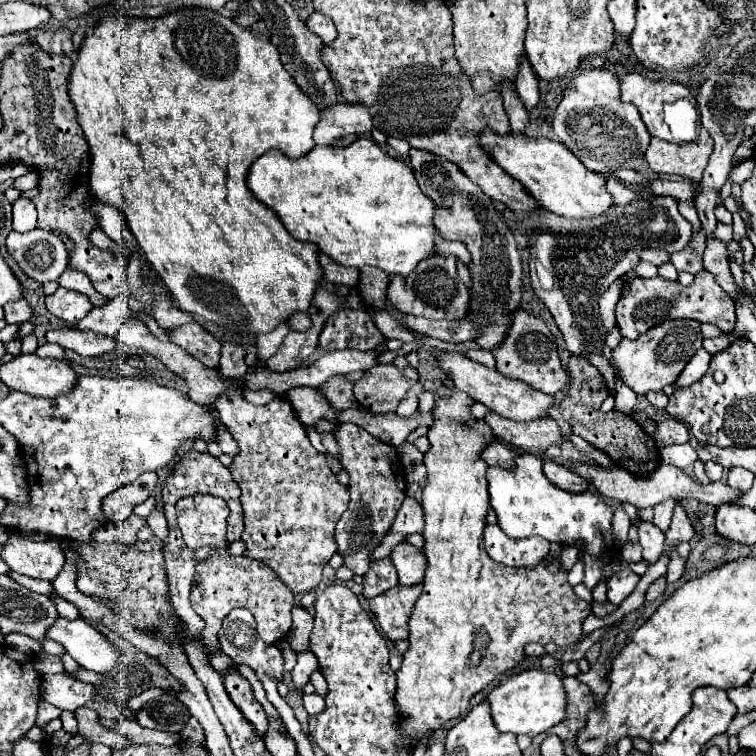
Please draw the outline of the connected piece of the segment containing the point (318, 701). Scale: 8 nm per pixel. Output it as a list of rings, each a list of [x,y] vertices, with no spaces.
[[[305,694],[303,704],[305,704],[305,710],[309,716],[315,716],[315,714],[323,712],[323,708],[325,708],[325,700],[319,694]]]

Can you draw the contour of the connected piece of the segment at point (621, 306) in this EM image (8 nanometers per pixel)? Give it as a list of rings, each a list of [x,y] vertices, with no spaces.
[[[701,270],[691,286],[681,286],[679,282],[669,282],[659,276],[627,280],[621,290],[621,298],[615,306],[615,318],[621,336],[629,340],[635,340],[641,334],[645,334],[649,328],[673,318],[687,318],[687,320],[691,318],[691,320],[715,324],[721,328],[723,334],[731,334],[731,328],[735,328],[735,320],[737,320],[735,302],[727,296],[727,292],[721,290],[713,274],[707,270]]]

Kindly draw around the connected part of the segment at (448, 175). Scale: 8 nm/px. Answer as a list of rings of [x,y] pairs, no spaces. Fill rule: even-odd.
[[[411,148],[409,160],[413,164],[415,178],[425,196],[437,204],[435,228],[445,240],[459,240],[471,254],[471,308],[469,320],[479,324],[477,344],[483,350],[495,350],[513,322],[513,312],[521,306],[521,256],[517,252],[511,228],[503,220],[495,202],[483,194],[483,190],[467,180],[467,176],[451,162],[437,160],[431,152]]]

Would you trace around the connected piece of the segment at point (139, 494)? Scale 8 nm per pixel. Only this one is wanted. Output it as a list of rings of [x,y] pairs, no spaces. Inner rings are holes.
[[[145,472],[139,476],[139,480],[111,492],[111,496],[103,498],[103,512],[109,522],[121,524],[125,518],[131,516],[133,508],[153,496],[157,484],[157,474],[155,472]]]

